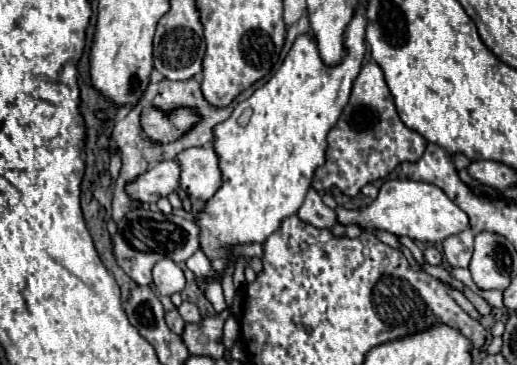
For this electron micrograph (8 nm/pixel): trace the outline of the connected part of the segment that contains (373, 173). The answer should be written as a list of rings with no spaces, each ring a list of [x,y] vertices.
[[[369,60],[353,82],[351,98],[343,108],[339,122],[329,132],[327,162],[317,168],[313,188],[329,190],[331,186],[337,186],[343,194],[357,196],[365,184],[385,178],[401,162],[419,160],[425,146],[427,140],[399,120],[393,96],[383,78],[383,70],[377,66],[377,62]]]

